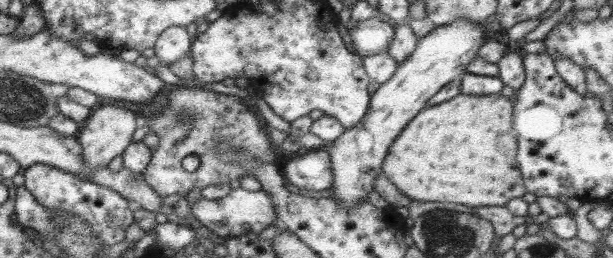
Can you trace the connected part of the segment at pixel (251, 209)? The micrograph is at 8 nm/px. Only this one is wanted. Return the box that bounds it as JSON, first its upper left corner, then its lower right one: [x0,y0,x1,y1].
[189,189,277,239]

